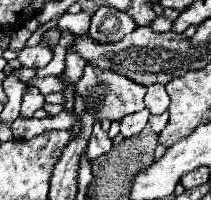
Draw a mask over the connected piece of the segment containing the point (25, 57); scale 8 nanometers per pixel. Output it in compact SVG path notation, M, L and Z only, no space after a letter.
M49 45L25 47L25 49L19 51L19 57L17 59L23 63L23 67L39 69L39 67L45 67L53 59L53 49Z

